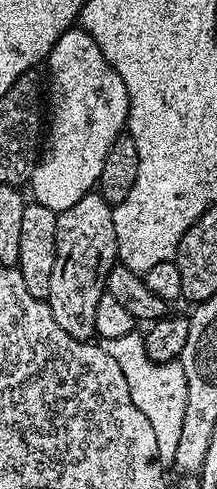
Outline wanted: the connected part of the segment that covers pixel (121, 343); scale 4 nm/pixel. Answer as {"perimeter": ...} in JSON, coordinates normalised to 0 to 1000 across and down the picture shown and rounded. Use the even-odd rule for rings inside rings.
{"perimeter":[[[613,675],[594,683],[558,689],[493,691],[475,697],[475,708],[507,728],[558,748],[562,759],[590,771],[604,787],[599,808],[613,812],[613,824],[631,828],[668,853],[682,853],[691,867],[710,873],[724,896],[724,918],[737,945],[779,947],[802,941],[816,926],[816,912],[834,898],[834,873],[853,849],[857,814],[839,806],[806,806],[788,796],[760,796],[756,787],[719,779],[719,753],[687,751],[691,736],[673,718],[664,687],[636,677]],[[613,751],[641,751],[613,759]],[[650,751],[687,751],[668,757]]]}

